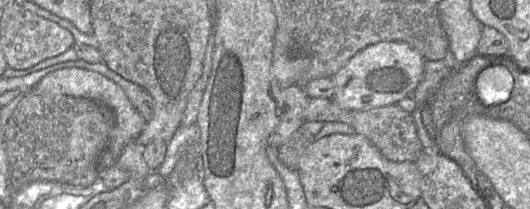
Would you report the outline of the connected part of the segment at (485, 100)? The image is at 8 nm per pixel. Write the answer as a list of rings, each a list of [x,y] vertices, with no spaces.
[[[496,63],[480,72],[475,92],[482,104],[491,106],[508,100],[513,87],[511,71],[505,65]]]

